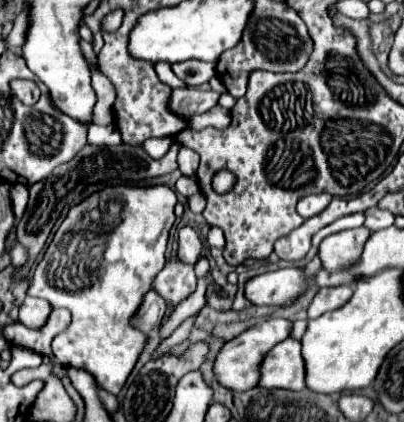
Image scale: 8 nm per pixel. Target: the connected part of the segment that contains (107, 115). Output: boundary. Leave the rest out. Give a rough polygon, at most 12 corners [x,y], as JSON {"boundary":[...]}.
{"boundary":[[93,72],[99,118],[93,124],[113,124],[115,88],[101,72]]}

